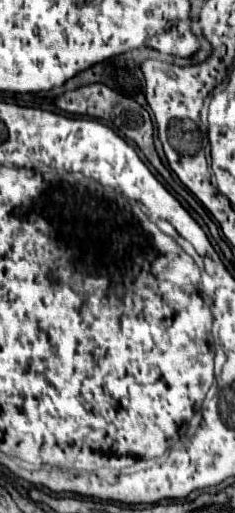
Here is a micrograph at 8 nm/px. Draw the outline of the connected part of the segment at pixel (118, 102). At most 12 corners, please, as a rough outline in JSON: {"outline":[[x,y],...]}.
{"outline":[[103,84],[65,92],[55,104],[109,122],[133,140],[169,184],[153,146],[149,112]]}

